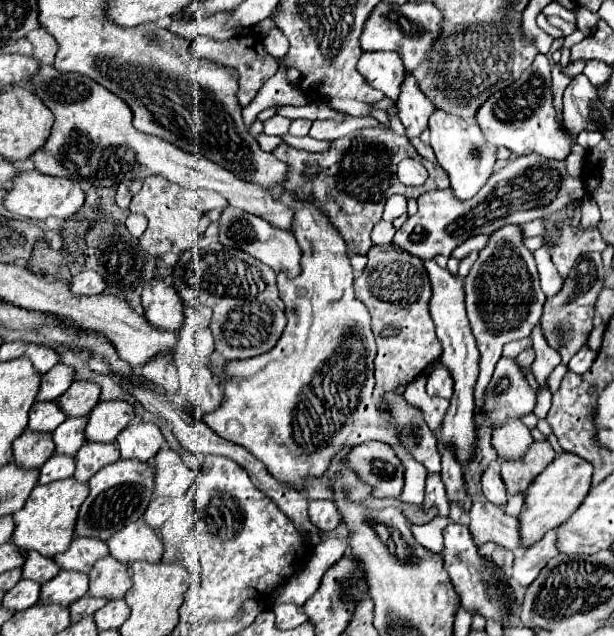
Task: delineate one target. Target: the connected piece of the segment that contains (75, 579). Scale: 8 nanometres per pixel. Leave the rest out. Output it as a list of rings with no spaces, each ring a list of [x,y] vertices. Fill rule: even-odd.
[[[59,571],[57,577],[41,585],[39,603],[43,605],[71,605],[87,593],[89,577],[75,571]]]

